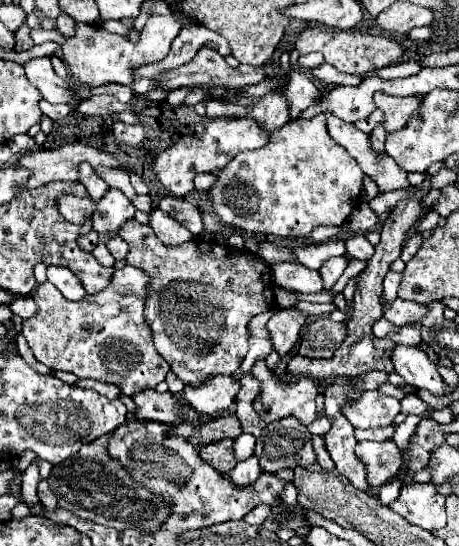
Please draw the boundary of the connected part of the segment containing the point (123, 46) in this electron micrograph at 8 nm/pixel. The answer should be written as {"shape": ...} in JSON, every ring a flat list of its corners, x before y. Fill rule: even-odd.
{"shape":[[151,16,141,30,141,40,139,44,131,44,125,36,111,34,99,26,93,24,77,24,77,34,67,38,65,44,61,46,63,50,63,60,79,82,87,86,101,86,101,84,131,84,133,82,133,70,151,64,151,62,161,62,171,48,173,38,177,36,177,28,181,28,181,22,175,16]]}

